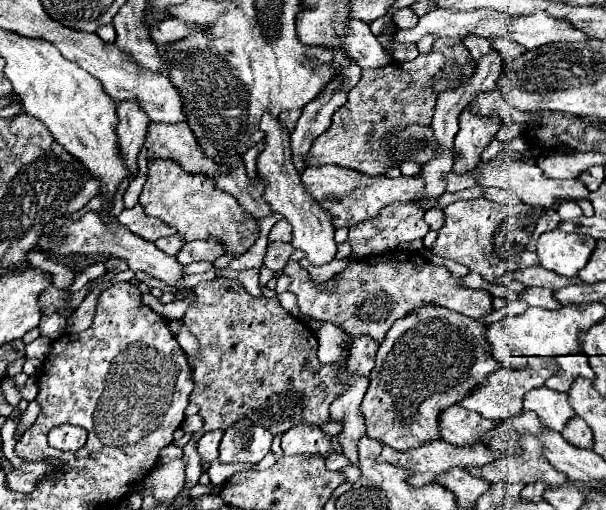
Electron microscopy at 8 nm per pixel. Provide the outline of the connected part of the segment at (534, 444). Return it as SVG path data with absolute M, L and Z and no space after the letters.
M522 436L522 448L522 454L508 454L504 460L488 464L488 468L472 468L468 472L488 480L490 484L544 482L548 488L558 488L568 482L568 478L546 460L542 450L544 444L540 444L540 440L532 436Z

